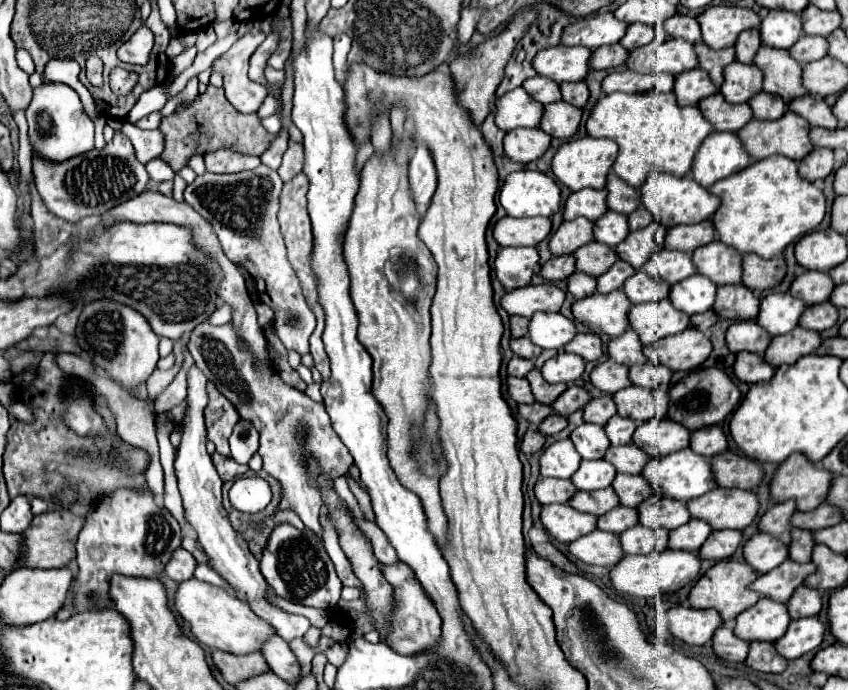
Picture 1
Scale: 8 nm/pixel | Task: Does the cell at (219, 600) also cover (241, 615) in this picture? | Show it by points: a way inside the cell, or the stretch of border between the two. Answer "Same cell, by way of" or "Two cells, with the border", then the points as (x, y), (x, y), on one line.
Same cell, by way of (231, 606)

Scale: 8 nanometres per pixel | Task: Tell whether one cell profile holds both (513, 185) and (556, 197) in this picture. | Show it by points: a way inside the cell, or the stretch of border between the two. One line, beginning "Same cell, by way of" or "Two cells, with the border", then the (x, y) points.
Same cell, by way of (530, 198)

